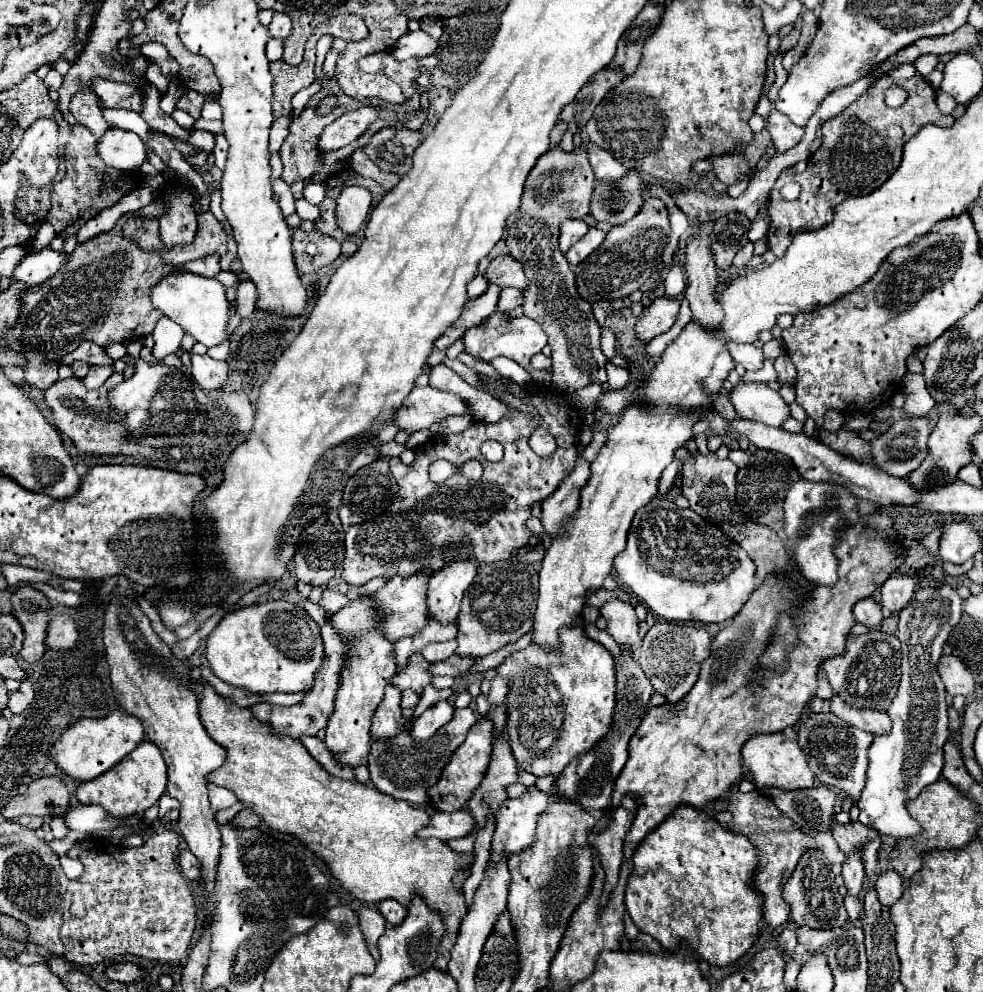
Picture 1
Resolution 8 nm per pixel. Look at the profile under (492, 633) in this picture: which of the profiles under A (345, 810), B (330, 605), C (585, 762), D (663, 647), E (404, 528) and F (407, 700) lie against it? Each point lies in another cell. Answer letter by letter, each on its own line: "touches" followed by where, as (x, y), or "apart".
A: apart
B: apart
C: apart
D: apart
E: touches (494, 561)
F: apart

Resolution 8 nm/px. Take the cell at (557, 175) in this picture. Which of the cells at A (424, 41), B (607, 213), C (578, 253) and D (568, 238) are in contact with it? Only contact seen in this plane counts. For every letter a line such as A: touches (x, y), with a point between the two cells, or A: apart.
A: apart
B: touches (591, 196)
C: touches (567, 261)
D: touches (559, 233)

